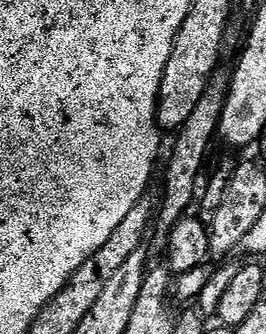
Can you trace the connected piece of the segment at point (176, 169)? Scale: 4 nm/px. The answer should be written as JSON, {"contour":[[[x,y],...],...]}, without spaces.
{"contour":[[[224,70],[217,71],[212,78],[212,83],[202,94],[198,106],[190,113],[190,118],[181,126],[179,132],[175,133],[176,145],[172,148],[172,157],[168,160],[168,169],[164,172],[164,197],[158,200],[158,211],[154,216],[154,236],[160,242],[167,241],[172,228],[178,226],[181,219],[189,215],[188,207],[195,205],[198,200],[198,188],[196,183],[200,180],[200,175],[204,172],[204,159],[208,156],[208,147],[212,144],[212,139],[217,139],[220,131],[220,119],[224,103],[228,97],[228,86],[230,83],[229,73]]]}

